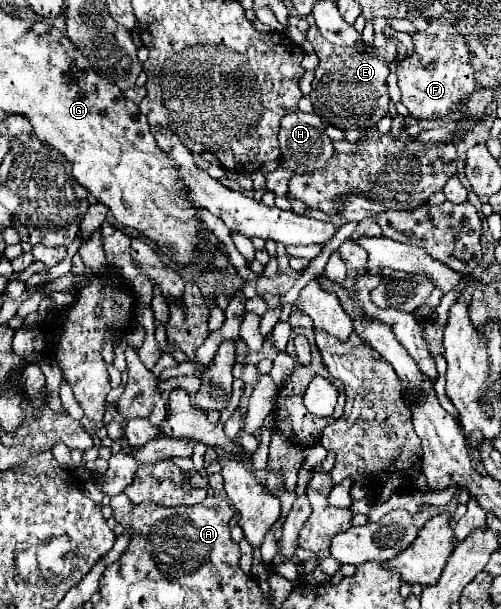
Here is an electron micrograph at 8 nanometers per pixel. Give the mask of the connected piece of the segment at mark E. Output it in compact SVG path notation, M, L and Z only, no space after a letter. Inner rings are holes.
M307 16L309 22L306 40L314 46L318 54L316 78L312 82L310 100L314 104L314 112L324 118L324 124L332 124L340 130L366 130L374 128L388 114L388 64L394 62L397 49L393 43L382 48L374 48L370 44L358 42L352 48L338 48L322 38L313 16Z

